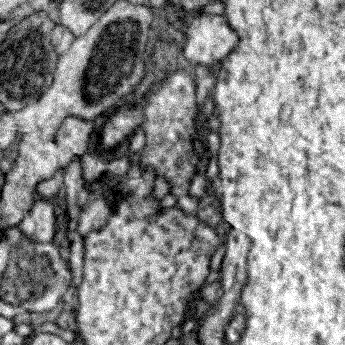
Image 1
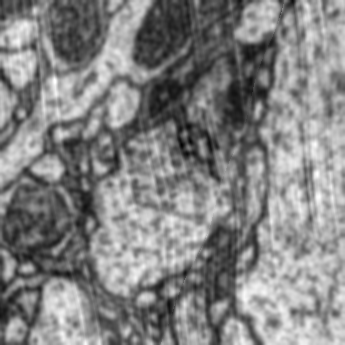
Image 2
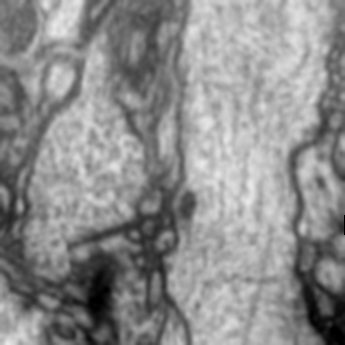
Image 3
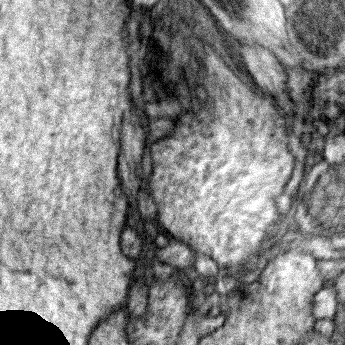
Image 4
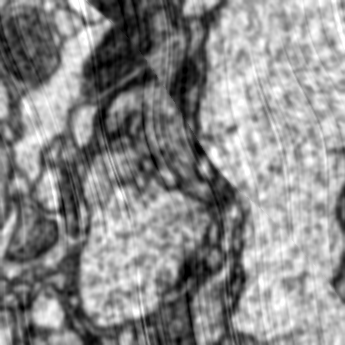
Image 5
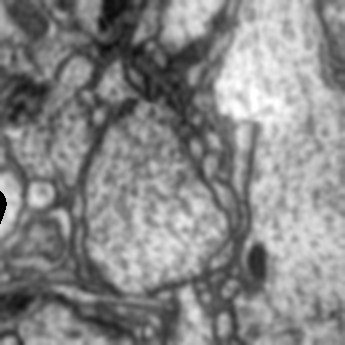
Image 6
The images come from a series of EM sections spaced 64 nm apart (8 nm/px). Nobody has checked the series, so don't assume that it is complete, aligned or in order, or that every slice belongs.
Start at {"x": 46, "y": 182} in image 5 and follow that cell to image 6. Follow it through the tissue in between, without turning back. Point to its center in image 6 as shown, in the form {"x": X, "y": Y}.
{"x": 40, "y": 196}

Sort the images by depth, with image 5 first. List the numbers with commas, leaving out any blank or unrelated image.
5, 1, 2, 4, 3, 6

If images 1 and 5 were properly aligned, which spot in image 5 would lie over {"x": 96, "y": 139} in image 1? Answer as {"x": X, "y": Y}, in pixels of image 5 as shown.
{"x": 102, "y": 117}

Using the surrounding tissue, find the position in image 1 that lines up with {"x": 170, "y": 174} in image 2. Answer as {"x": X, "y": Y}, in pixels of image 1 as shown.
{"x": 151, "y": 221}

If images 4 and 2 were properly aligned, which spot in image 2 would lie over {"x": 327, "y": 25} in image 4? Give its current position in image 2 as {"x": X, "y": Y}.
{"x": 67, "y": 20}

